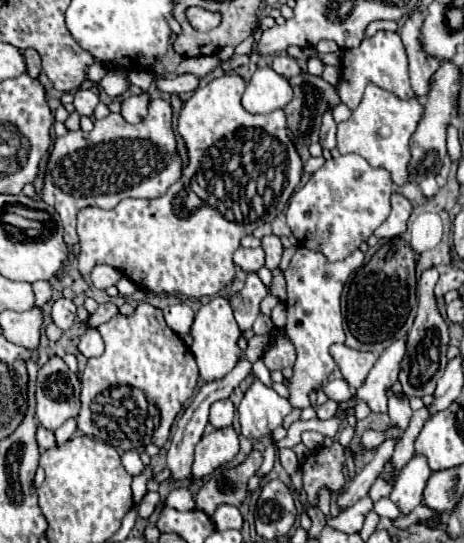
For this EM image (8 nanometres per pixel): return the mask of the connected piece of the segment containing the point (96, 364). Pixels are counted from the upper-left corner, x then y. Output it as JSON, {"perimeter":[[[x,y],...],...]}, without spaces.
{"perimeter":[[[139,303],[133,315],[121,315],[117,313],[111,317],[111,321],[103,323],[97,327],[105,341],[105,353],[101,357],[89,359],[85,371],[81,373],[83,379],[83,391],[81,391],[81,413],[77,417],[77,428],[83,431],[87,437],[101,439],[105,443],[111,443],[113,437],[109,433],[101,433],[97,429],[97,423],[93,419],[93,403],[97,393],[101,389],[109,389],[109,385],[133,385],[135,389],[145,389],[145,395],[149,401],[153,401],[161,413],[161,423],[153,431],[153,443],[157,447],[163,447],[165,441],[169,439],[169,429],[183,409],[183,405],[193,397],[199,381],[199,369],[195,363],[193,353],[189,347],[179,339],[177,333],[173,333],[165,319],[163,311],[149,305],[149,303]]]}

